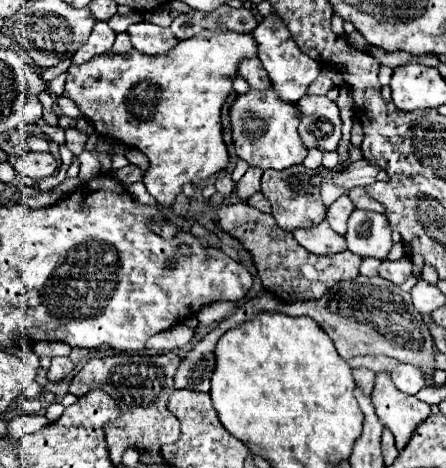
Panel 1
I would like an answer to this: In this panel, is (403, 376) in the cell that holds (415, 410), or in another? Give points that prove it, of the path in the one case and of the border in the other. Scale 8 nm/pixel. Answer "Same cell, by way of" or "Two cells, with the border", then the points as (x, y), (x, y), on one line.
Two cells, with the border (389, 372), (390, 376), (392, 377), (393, 383), (396, 385), (396, 388), (398, 388), (398, 390), (401, 390), (406, 394), (417, 395)

